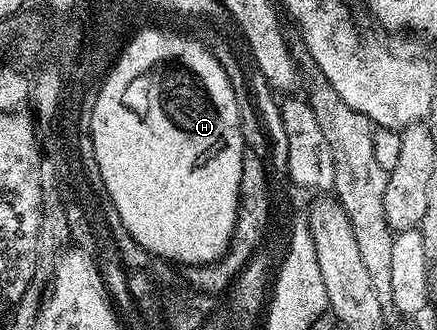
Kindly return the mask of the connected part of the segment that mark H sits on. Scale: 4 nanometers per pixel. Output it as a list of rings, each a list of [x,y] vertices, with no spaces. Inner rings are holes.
[[[134,32],[120,53],[115,67],[115,75],[110,75],[107,87],[99,94],[99,107],[93,109],[93,143],[89,147],[94,155],[93,167],[111,198],[114,214],[120,214],[125,225],[131,227],[134,235],[139,235],[149,249],[163,251],[165,257],[211,259],[217,257],[222,243],[227,243],[227,231],[239,215],[239,99],[235,96],[232,76],[215,58],[210,46],[198,43],[195,37],[185,41],[172,41],[171,35],[141,35]]]

